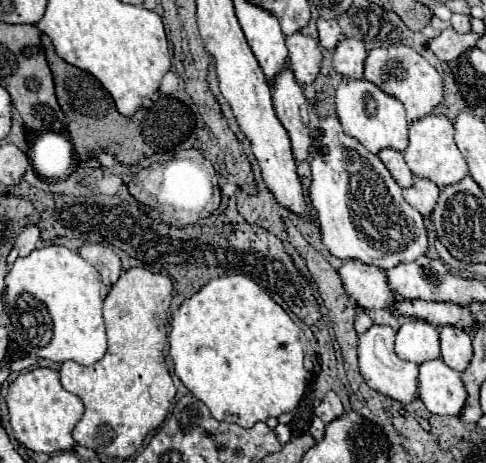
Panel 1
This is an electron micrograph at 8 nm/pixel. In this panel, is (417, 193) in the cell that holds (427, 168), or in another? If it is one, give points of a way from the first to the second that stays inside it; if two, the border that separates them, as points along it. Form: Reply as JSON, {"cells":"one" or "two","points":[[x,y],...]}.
{"cells":"two","points":[[414,178],[420,177],[423,179],[428,179],[429,181],[435,183],[437,187],[440,188]]}

